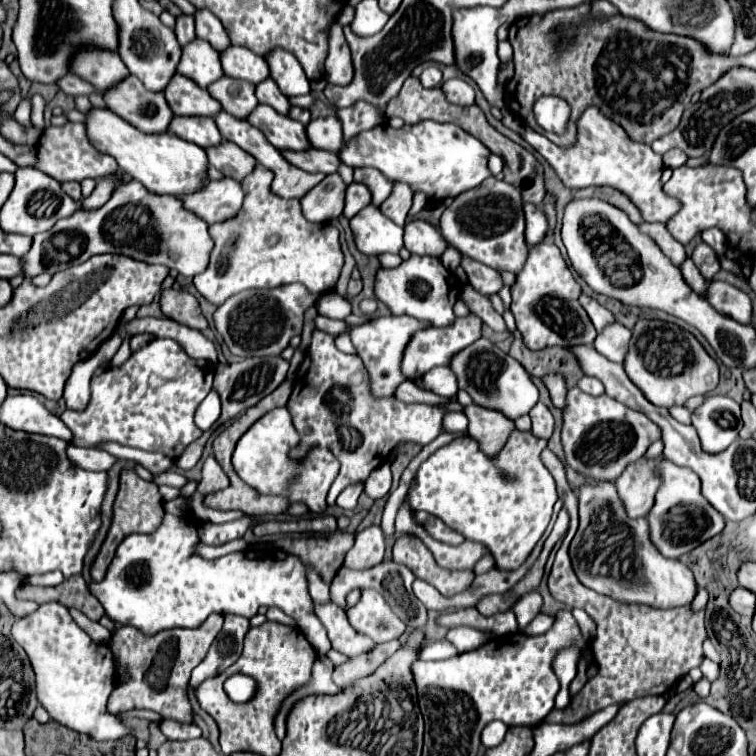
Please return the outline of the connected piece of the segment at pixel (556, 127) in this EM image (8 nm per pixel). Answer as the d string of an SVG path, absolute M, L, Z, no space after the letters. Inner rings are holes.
M543 95L535 101L533 113L537 123L555 135L563 135L567 131L567 123L571 117L571 107L563 97L555 95Z

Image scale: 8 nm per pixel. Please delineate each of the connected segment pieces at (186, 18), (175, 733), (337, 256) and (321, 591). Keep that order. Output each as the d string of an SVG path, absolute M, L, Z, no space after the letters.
M181 15L181 17L177 17L175 35L177 35L177 41L181 43L181 47L185 47L187 43L191 43L197 37L195 35L195 19L193 19L193 15Z
M163 719L161 731L167 735L167 739L173 739L173 741L189 741L189 739L201 737L201 729L197 725L177 723L171 719Z
M259 165L253 171L253 175L245 177L245 181L241 183L245 189L245 209L241 209L241 217L209 227L209 233L213 233L215 247L209 257L207 269L193 277L193 285L215 307L223 305L229 297L245 289L273 289L287 283L301 283L307 287L309 293L319 295L319 293L327 293L329 287L337 283L339 269L343 267L339 231L325 223L305 221L305 217L301 215L299 199L281 199L273 195L271 181L273 181L273 173L269 173L269 169Z
M305 567L305 573L309 581L309 595L313 597L313 601L329 601L329 583L325 585L325 581L313 571L313 567Z

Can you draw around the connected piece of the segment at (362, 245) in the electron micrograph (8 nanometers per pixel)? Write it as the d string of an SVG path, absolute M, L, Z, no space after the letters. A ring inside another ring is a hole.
M363 209L357 217L350 219L355 245L361 253L379 257L381 253L397 253L403 245L403 227L395 225L379 209Z

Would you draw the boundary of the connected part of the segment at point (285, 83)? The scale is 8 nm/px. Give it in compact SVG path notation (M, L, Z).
M275 49L273 53L269 53L267 63L271 67L273 81L279 85L283 95L297 97L297 95L307 95L311 91L305 71L291 53Z

